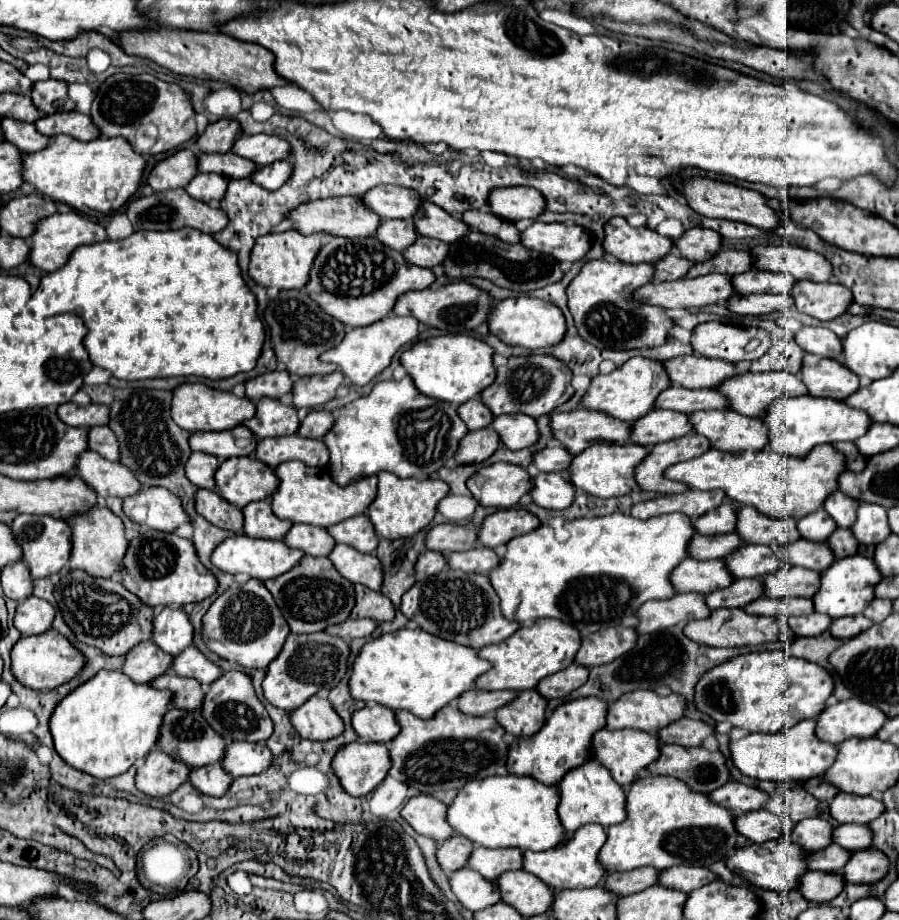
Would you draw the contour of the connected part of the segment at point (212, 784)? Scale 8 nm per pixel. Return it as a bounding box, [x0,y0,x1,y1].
[189,762,233,796]

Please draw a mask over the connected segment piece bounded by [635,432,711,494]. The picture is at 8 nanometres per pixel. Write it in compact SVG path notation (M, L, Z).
M697 432L653 446L649 456L637 466L635 478L639 488L647 492L661 492L661 494L679 494L689 490L687 484L665 478L665 470L677 462L697 458L709 448L711 448L709 440L705 440L705 436L699 436Z

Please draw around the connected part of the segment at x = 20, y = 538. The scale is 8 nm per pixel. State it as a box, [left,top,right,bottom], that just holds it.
[11,514,71,578]

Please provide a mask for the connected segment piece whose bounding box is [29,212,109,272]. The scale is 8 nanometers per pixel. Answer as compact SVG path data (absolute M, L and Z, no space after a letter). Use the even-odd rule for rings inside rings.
M67 212L67 214L53 214L49 218L43 218L37 222L37 230L31 236L33 240L33 248L29 254L29 262L35 264L37 268L45 270L45 272L55 272L57 268L65 266L67 260L71 258L73 250L85 244L93 244L93 242L103 242L109 240L105 228L97 222L91 222L75 212Z

